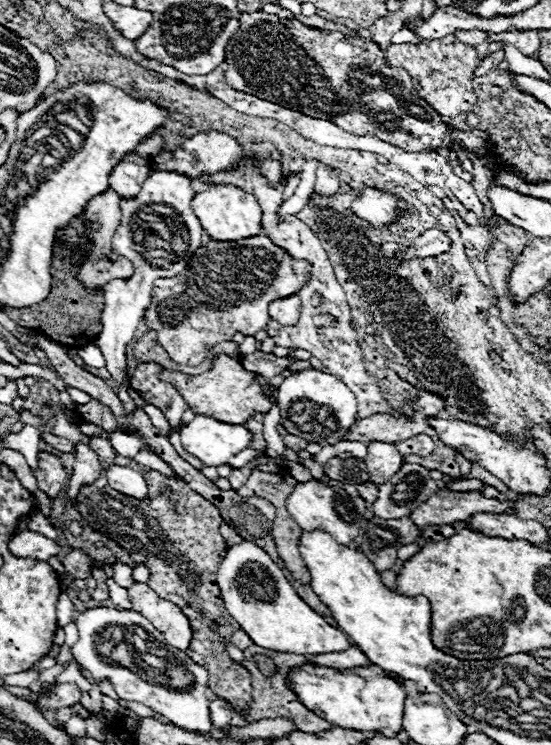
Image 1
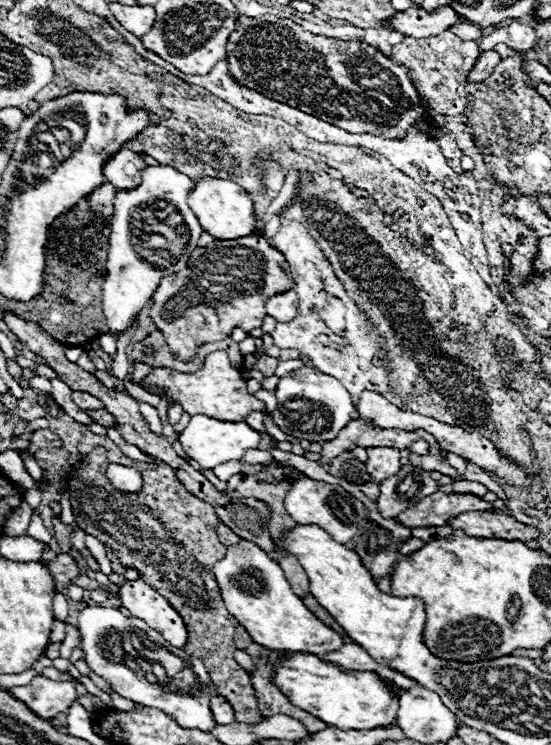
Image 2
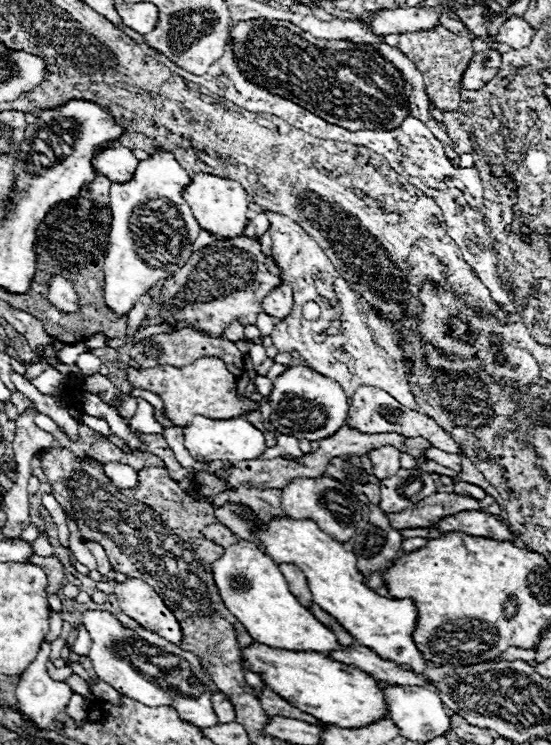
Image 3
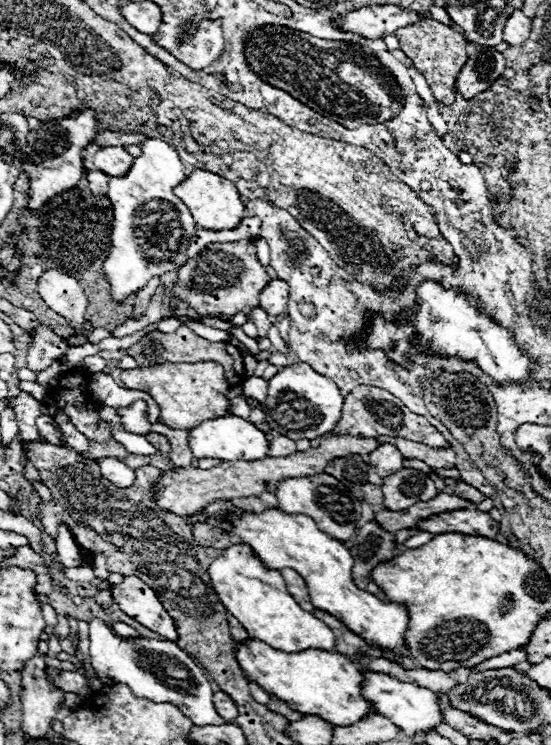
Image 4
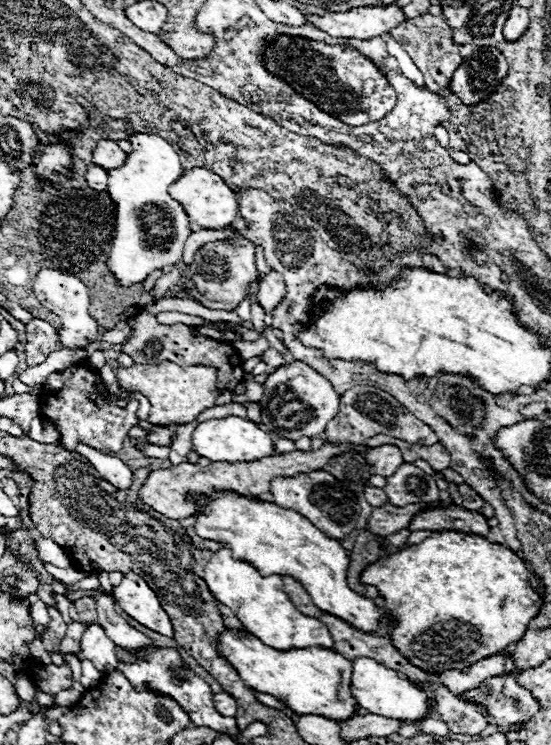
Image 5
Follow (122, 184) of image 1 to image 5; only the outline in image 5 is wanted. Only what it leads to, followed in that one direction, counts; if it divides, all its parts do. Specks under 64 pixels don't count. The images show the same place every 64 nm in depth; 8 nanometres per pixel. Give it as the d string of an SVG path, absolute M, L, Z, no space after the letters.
M100 138L96 142L96 148L92 152L92 162L110 170L110 168L118 168L124 164L124 152L118 148L116 142L112 140L104 140Z

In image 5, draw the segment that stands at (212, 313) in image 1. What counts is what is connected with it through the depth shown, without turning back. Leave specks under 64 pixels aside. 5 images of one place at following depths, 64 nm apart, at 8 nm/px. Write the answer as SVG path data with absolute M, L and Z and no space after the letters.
M244 238L208 242L194 254L194 260L184 268L184 276L188 278L186 288L196 300L202 302L202 306L212 310L234 310L246 298L248 284L256 278L254 244Z

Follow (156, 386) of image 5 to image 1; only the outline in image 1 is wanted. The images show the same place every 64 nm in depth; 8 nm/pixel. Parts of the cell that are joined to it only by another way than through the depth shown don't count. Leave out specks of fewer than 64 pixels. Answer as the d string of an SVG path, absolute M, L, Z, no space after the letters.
M220 354L214 358L212 368L198 374L198 376L188 376L182 372L174 370L164 370L158 376L162 382L174 384L178 392L184 396L188 408L198 414L202 412L204 416L214 416L216 420L230 420L230 424L244 424L254 412L266 412L272 404L266 396L262 396L260 384L254 380L254 372L248 372L242 368L240 360L234 360L226 354Z

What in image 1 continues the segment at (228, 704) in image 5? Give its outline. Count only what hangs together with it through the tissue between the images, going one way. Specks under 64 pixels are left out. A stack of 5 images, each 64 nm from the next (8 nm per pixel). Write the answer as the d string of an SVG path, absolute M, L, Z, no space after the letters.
M218 698L218 700L210 702L210 718L212 718L212 724L214 724L216 728L228 726L230 720L232 720L232 714L234 714L234 712L232 712L232 708L228 708L228 702L226 702L226 700Z

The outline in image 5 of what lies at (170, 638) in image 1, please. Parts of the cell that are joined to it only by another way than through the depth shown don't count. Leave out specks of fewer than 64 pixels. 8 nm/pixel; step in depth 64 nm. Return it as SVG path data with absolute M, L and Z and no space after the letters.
M126 572L120 586L114 588L112 596L120 604L120 608L142 626L170 638L174 636L172 622L162 610L156 592L138 574Z

